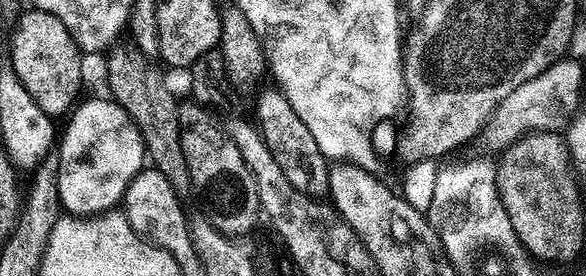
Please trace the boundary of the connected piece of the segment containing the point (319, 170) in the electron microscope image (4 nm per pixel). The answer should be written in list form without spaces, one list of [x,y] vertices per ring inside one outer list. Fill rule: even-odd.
[[[278,89],[261,92],[255,107],[253,117],[259,128],[259,136],[265,141],[269,153],[273,153],[273,161],[277,161],[277,165],[281,165],[281,173],[285,173],[287,180],[301,193],[311,196],[316,201],[322,200],[329,192],[329,160],[321,153],[321,149],[317,149],[317,141],[313,141],[313,133],[309,133],[305,121],[301,121],[301,117],[297,117],[293,105],[289,105],[289,101]]]

